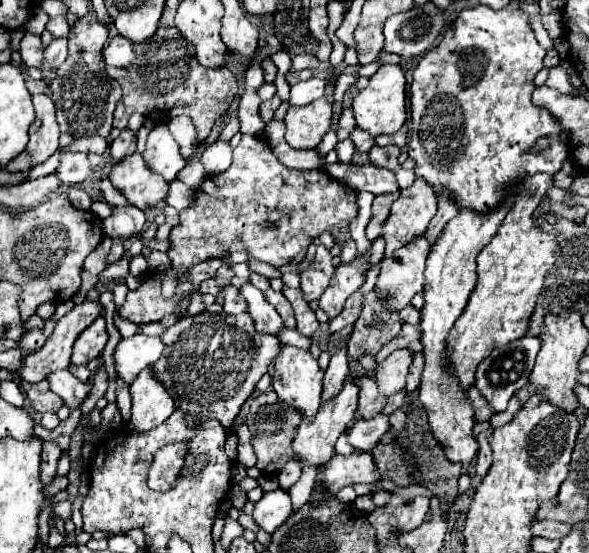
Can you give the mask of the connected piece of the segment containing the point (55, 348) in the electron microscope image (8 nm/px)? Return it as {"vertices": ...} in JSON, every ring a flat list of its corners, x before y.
{"vertices":[[85,300,73,310,69,310,55,326,53,336,45,342,41,350,35,350,27,356,25,366,19,370,19,376,27,382,41,382,47,374,67,368,71,364,71,348,77,336,99,318,103,306,99,302]]}

